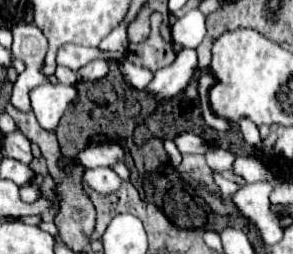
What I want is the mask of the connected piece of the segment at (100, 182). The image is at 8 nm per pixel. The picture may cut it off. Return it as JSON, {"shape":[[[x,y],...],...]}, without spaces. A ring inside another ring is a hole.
{"shape":[[[93,168],[85,172],[85,184],[101,194],[111,194],[121,186],[121,178],[111,168]]]}

